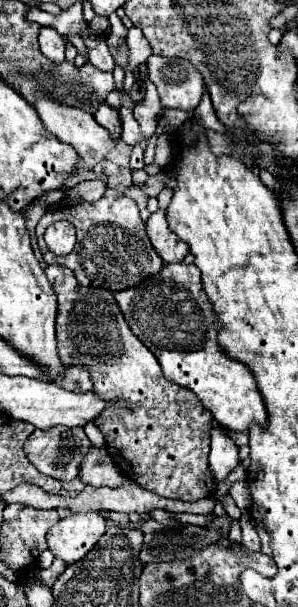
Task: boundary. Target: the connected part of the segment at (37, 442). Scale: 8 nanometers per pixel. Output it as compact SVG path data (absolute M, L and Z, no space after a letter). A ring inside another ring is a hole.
M51 427L47 431L35 429L25 441L25 453L41 473L75 479L81 455L87 453L89 445L91 441L83 433L83 427ZM59 461L69 463L65 463L67 467L59 467Z

